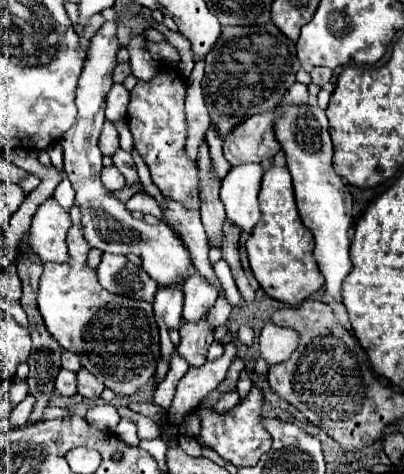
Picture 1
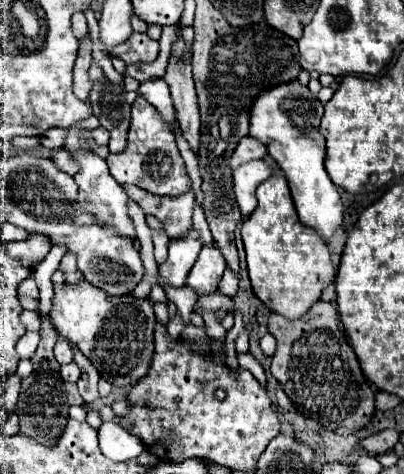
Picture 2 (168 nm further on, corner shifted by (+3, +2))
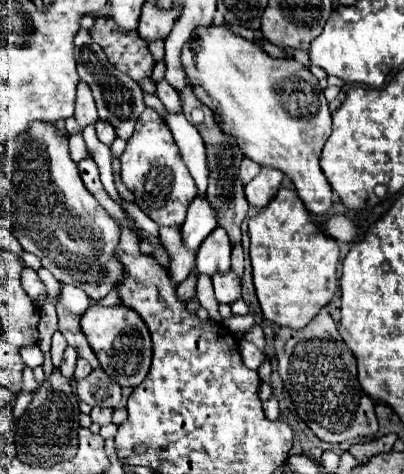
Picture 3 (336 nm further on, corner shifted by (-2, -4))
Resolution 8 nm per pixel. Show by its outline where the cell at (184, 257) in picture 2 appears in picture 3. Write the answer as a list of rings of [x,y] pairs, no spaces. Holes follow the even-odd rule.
[[[196,197],[188,207],[186,221],[182,225],[182,239],[184,247],[190,251],[198,251],[202,241],[216,229],[216,217],[212,215],[212,207],[208,207],[206,199]]]

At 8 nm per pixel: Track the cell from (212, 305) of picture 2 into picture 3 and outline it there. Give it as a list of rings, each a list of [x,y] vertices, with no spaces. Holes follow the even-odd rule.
[[[228,271],[226,275],[214,275],[212,283],[218,303],[232,305],[234,301],[240,299],[240,279],[232,271]]]

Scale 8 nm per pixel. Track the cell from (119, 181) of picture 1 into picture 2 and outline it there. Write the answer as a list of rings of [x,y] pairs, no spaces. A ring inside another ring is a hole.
[[[139,97],[131,107],[131,127],[127,137],[127,147],[123,153],[111,153],[107,157],[107,165],[115,181],[121,185],[133,183],[147,193],[159,195],[159,197],[177,197],[187,193],[191,187],[191,179],[187,175],[185,163],[179,155],[175,137],[165,127],[161,115],[155,111],[153,105],[149,105],[143,97]]]

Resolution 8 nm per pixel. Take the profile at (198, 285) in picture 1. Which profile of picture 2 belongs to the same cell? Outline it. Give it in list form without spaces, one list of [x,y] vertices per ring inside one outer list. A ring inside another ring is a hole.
[[[203,245],[189,277],[187,277],[187,285],[191,285],[199,295],[205,293],[213,293],[219,285],[219,279],[225,271],[227,263],[223,259],[223,255],[219,253],[219,249],[215,245]]]

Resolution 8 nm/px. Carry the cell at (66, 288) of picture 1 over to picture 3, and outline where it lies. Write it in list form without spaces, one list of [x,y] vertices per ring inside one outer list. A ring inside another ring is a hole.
[[[90,305],[80,317],[80,327],[92,351],[96,353],[102,369],[114,383],[126,389],[126,387],[138,387],[144,381],[152,361],[152,339],[148,325],[144,323],[144,319],[140,319],[140,315],[134,309],[124,305],[114,305],[114,307]]]

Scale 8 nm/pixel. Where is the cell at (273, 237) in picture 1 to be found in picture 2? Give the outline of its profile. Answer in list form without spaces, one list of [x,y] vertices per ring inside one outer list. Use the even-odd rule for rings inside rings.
[[[271,175],[261,183],[257,199],[257,209],[243,219],[241,227],[251,287],[271,311],[293,321],[303,317],[311,305],[319,301],[323,289],[335,279],[331,253],[317,231],[299,221],[283,175]]]

